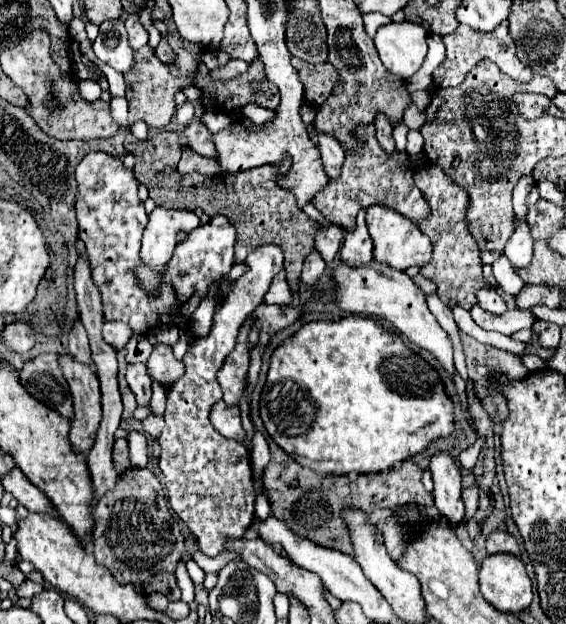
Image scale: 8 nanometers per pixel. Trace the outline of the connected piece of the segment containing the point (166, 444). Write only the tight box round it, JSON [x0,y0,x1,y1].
[158,245,284,557]

